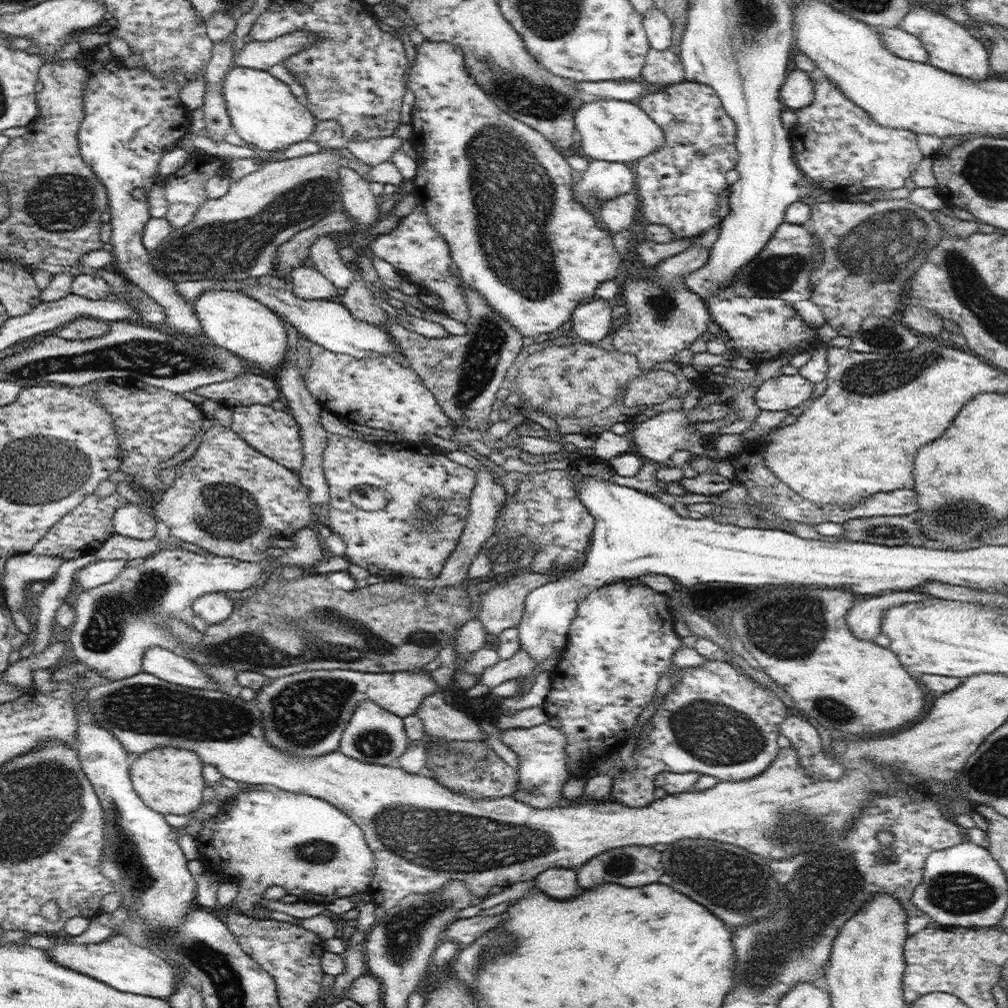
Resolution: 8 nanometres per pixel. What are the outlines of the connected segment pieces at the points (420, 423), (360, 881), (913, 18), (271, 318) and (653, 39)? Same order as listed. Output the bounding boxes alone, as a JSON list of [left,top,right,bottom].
[[303,344,456,443],[193,787,376,914],[899,4,993,82],[192,290,288,370],[642,6,674,53]]

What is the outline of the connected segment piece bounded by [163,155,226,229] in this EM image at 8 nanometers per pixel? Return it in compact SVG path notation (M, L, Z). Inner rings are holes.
M211 155L194 156L185 166L167 176L163 187L168 201L165 219L172 228L182 228L194 220L200 206L208 199L205 185L211 176L224 175L226 163Z

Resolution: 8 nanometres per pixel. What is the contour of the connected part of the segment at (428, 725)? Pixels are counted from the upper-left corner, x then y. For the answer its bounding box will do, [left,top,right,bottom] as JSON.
[416,691,486,741]

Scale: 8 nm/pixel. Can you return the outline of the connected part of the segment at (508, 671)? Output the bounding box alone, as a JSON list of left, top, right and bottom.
[477,648,538,689]

